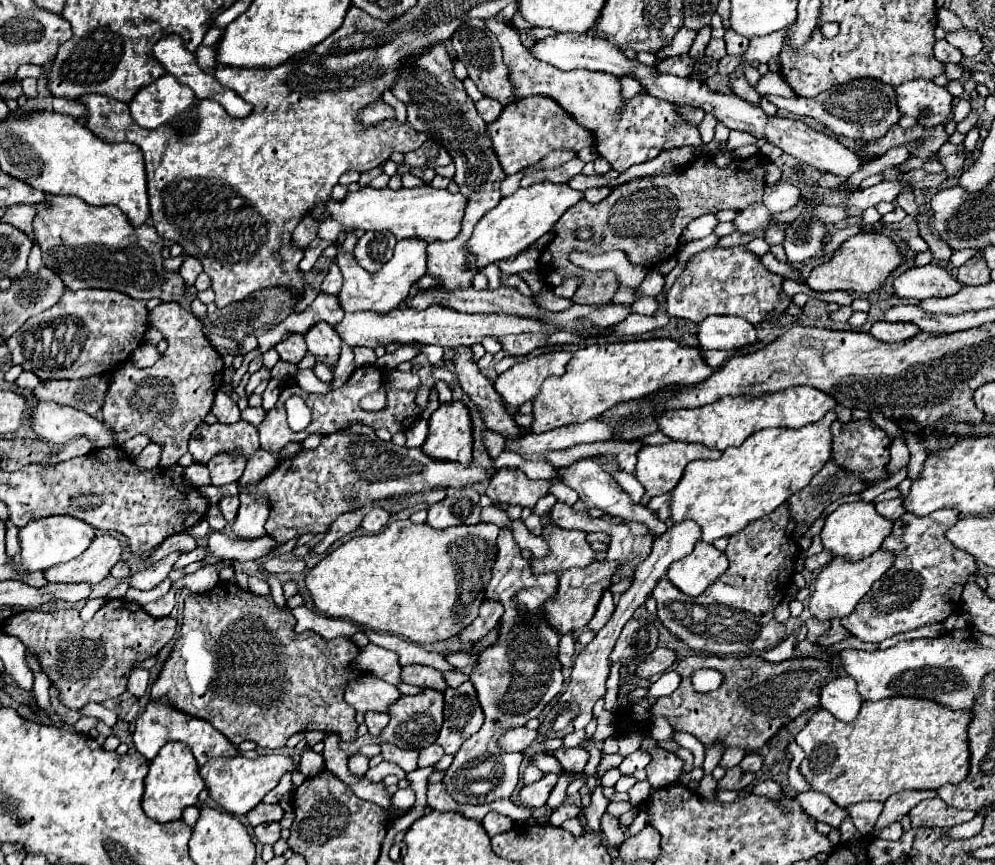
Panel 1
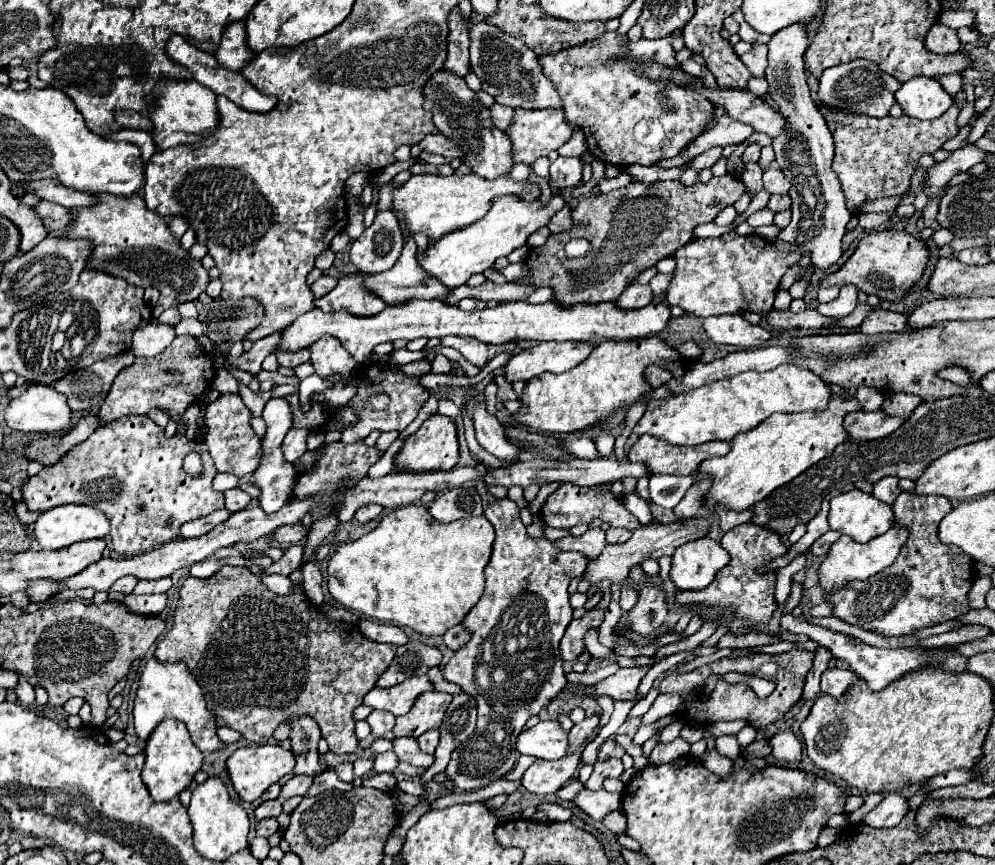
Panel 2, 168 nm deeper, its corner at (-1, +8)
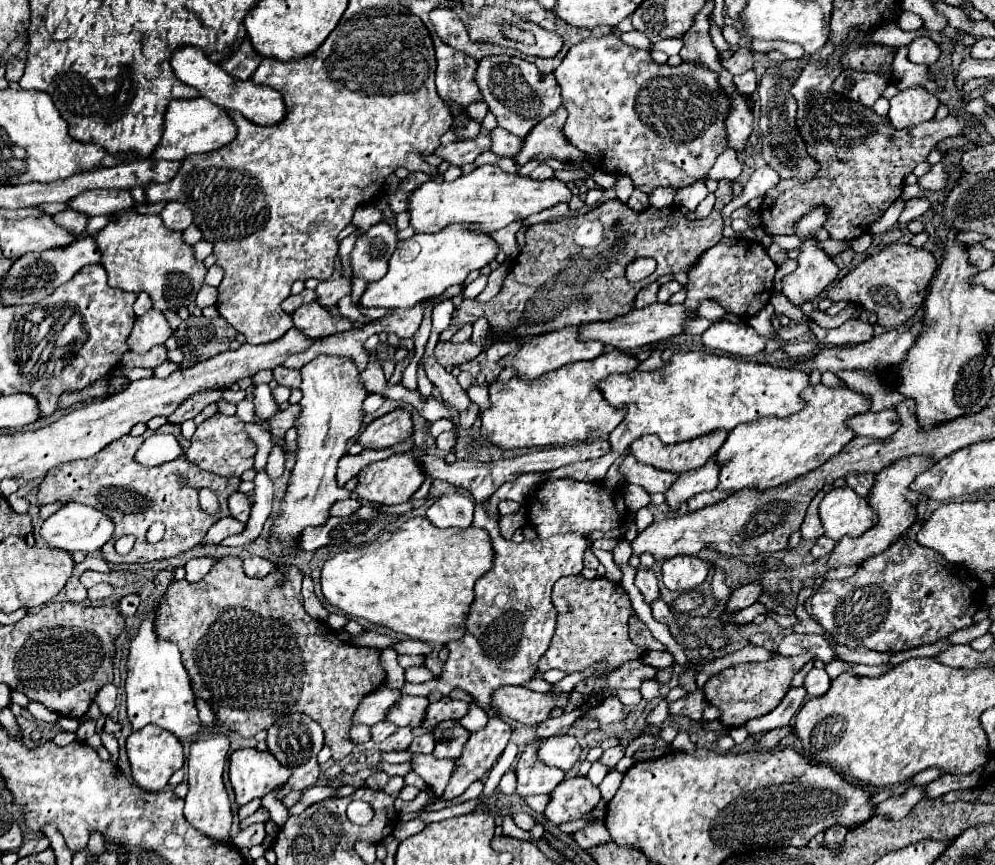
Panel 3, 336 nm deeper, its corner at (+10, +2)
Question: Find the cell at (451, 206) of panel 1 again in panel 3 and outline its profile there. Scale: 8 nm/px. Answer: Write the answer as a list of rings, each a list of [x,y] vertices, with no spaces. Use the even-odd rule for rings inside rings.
[[[485,164],[475,168],[471,174],[459,176],[453,182],[423,182],[409,194],[409,222],[415,232],[437,232],[453,222],[475,224],[481,232],[495,232],[505,228],[513,220],[523,220],[529,214],[541,212],[555,206],[557,202],[569,202],[571,190],[559,178],[537,182],[531,178],[521,178],[517,174],[507,174],[501,168]]]

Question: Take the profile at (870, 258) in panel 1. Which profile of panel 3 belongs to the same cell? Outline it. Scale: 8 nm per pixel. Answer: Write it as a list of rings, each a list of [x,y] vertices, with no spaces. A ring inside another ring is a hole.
[[[911,244],[883,246],[877,254],[865,256],[847,276],[827,288],[829,300],[847,300],[877,314],[881,326],[905,324],[925,300],[925,288],[937,270],[933,254]]]

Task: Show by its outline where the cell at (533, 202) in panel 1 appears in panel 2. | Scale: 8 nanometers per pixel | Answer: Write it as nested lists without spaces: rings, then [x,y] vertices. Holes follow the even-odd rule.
[[[500,196],[494,200],[490,212],[474,224],[468,224],[460,230],[452,230],[452,234],[444,234],[444,238],[430,240],[426,252],[418,252],[416,260],[420,262],[422,270],[430,276],[440,280],[448,288],[456,288],[468,282],[472,274],[484,272],[492,268],[494,262],[502,256],[508,256],[512,250],[526,244],[528,236],[538,228],[546,226],[548,220],[566,204],[564,196],[552,196],[548,206],[542,206],[540,200],[526,202],[514,196]]]

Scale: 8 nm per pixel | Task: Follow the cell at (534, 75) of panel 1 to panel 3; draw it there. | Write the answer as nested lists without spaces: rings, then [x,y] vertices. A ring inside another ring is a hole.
[[[607,34],[571,46],[553,76],[561,86],[563,108],[567,110],[567,122],[563,126],[567,140],[583,152],[595,170],[629,174],[633,176],[635,188],[647,194],[657,186],[679,190],[699,178],[707,178],[715,158],[725,148],[727,136],[723,120],[729,110],[729,100],[725,100],[725,94],[717,88],[717,76],[705,72],[705,68],[685,62],[677,68],[657,64],[647,50],[627,46],[619,36]]]

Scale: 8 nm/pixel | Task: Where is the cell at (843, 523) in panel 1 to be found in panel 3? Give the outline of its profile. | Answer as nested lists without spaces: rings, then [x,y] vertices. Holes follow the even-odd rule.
[[[849,486],[825,494],[819,504],[819,516],[825,536],[833,540],[839,540],[841,536],[857,538],[877,524],[877,514],[869,508],[869,502],[857,496]]]

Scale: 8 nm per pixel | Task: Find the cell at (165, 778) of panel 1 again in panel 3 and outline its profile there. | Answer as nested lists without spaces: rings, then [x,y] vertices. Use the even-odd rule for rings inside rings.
[[[147,724],[141,730],[131,732],[131,736],[127,738],[127,756],[131,762],[133,782],[147,792],[165,790],[171,774],[175,770],[183,768],[183,762],[185,762],[185,752],[183,752],[183,746],[177,740],[177,736],[169,730],[163,730],[163,728],[153,726],[153,724]]]

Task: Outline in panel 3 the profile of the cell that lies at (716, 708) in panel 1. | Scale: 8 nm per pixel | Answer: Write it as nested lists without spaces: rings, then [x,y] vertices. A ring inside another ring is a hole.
[[[801,654],[801,656],[791,656],[791,658],[779,656],[769,662],[759,662],[759,664],[755,664],[755,662],[737,664],[737,666],[731,666],[731,668],[711,676],[703,686],[703,694],[709,704],[719,708],[719,722],[727,728],[737,728],[753,718],[769,714],[775,706],[779,706],[779,702],[791,688],[793,676],[809,660],[811,660],[809,654]]]

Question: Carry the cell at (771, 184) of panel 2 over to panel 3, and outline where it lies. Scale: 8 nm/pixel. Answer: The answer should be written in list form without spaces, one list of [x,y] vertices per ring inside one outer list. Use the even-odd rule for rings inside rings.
[[[761,166],[761,168],[757,168],[757,170],[751,174],[749,182],[745,184],[743,194],[741,194],[739,198],[731,200],[731,202],[725,206],[725,208],[721,210],[721,216],[723,216],[723,218],[729,218],[731,216],[731,212],[733,212],[735,208],[745,206],[751,198],[765,196],[771,188],[775,188],[775,186],[777,186],[777,182],[779,182],[779,176],[777,176],[777,172],[775,172],[773,168],[769,168],[769,166]]]

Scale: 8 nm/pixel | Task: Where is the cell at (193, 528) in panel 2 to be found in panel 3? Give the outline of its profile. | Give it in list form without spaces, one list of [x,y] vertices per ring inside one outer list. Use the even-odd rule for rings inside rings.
[[[227,516],[227,518],[223,518],[223,520],[217,520],[217,522],[209,528],[209,532],[207,532],[205,538],[203,538],[203,544],[219,544],[223,538],[233,536],[233,534],[239,534],[239,532],[243,532],[243,530],[245,530],[245,524],[241,524],[239,520]]]

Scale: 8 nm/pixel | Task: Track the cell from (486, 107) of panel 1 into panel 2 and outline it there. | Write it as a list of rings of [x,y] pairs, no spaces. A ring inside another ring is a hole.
[[[494,104],[494,106],[490,108],[490,114],[492,114],[494,126],[498,126],[500,130],[506,130],[506,128],[512,124],[512,114],[514,114],[514,110],[508,108],[508,106],[502,106],[502,104]]]

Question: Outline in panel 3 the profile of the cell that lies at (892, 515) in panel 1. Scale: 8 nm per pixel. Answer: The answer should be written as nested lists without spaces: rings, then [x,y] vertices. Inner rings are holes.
[[[861,474],[861,476],[849,476],[847,478],[847,486],[853,488],[863,498],[869,496],[873,484],[875,484],[875,476],[873,474]]]

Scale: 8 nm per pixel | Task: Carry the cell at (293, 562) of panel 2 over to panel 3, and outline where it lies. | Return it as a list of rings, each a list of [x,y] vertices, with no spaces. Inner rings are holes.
[[[255,556],[255,558],[243,560],[243,568],[245,568],[245,574],[251,578],[265,578],[269,572],[275,570],[275,562]]]

